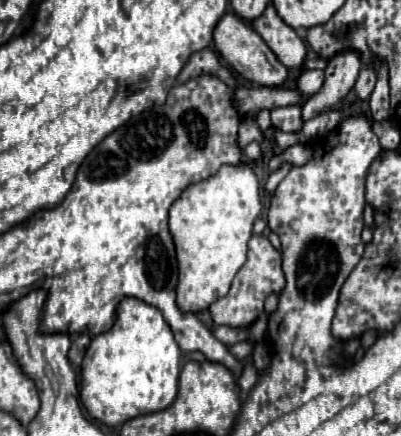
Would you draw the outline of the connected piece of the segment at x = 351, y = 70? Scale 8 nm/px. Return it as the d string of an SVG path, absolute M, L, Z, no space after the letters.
M354 50L338 52L338 56L332 56L328 60L326 80L324 80L322 90L318 94L314 94L302 106L302 120L306 122L306 120L322 114L324 110L340 104L340 100L352 90L352 86L358 78L360 66L362 66L362 60L360 60L358 52L354 52Z

